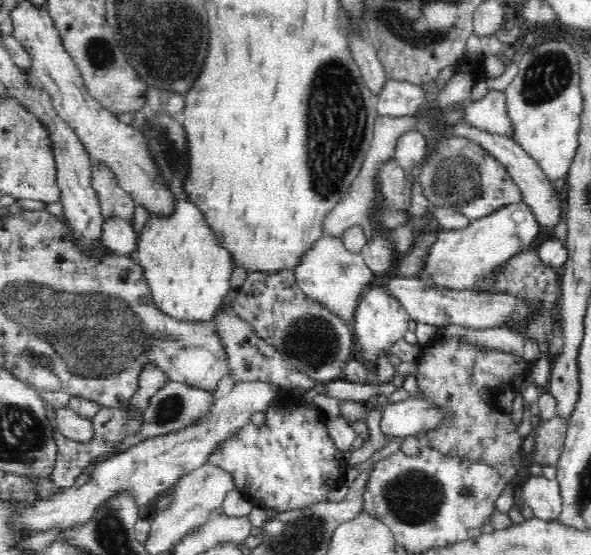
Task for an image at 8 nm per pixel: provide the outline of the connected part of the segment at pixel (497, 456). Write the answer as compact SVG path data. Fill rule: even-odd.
M434 337L419 347L421 358L416 363L415 396L449 412L449 417L438 429L426 432L429 447L443 454L470 459L471 462L486 463L494 467L506 482L513 483L518 471L511 456L522 448L524 439L519 436L509 414L503 413L496 404L501 394L497 392L503 384L505 386L501 390L508 390L512 380L524 373L529 361L499 349L481 348L468 339L464 340L464 337Z

